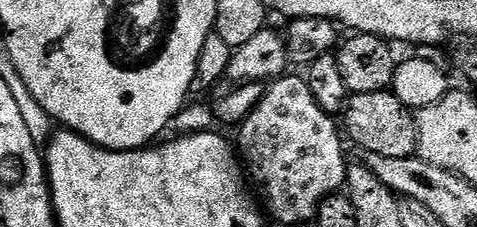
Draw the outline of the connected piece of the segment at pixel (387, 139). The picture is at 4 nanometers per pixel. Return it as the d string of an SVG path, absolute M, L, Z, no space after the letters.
M390 90L352 95L341 113L341 124L346 139L351 139L363 152L382 154L384 158L409 158L418 153L419 135L415 112L407 108L405 102L401 102Z

